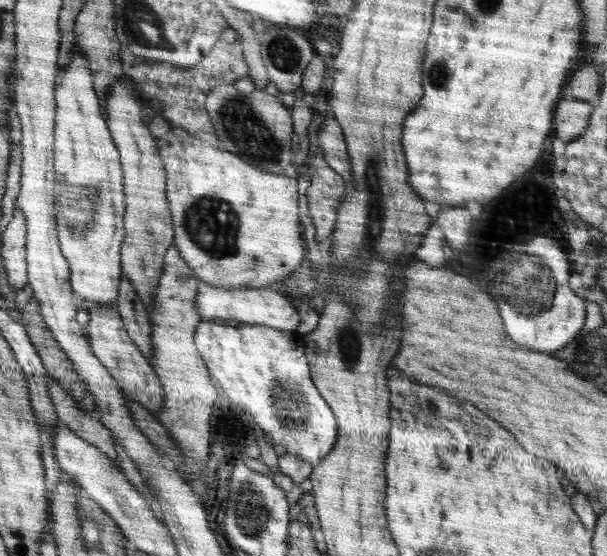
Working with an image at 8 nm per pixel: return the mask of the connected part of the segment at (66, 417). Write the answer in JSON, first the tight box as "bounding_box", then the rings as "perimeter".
{"bounding_box":[47,378,119,468],"perimeter":[[[48,378],[47,386],[49,397],[54,403],[59,422],[66,425],[70,431],[76,433],[82,440],[93,444],[101,450],[119,468],[117,462],[115,443],[111,432],[92,415],[82,412],[73,398],[65,392],[56,379]]]}

